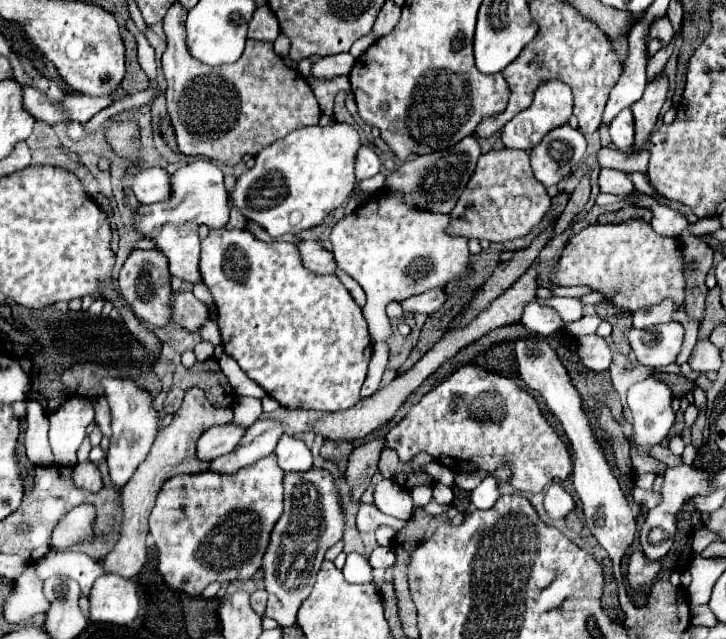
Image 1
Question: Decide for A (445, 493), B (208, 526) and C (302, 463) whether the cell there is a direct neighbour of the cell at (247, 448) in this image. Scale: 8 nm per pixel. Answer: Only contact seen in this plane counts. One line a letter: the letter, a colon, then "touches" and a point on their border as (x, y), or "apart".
A: apart
B: touches (240, 469)
C: touches (278, 443)

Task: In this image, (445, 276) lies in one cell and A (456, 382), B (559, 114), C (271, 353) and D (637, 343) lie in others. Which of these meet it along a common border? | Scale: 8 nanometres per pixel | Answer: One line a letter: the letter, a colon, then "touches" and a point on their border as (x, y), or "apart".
A: apart
B: apart
C: touches (367, 326)
D: apart

